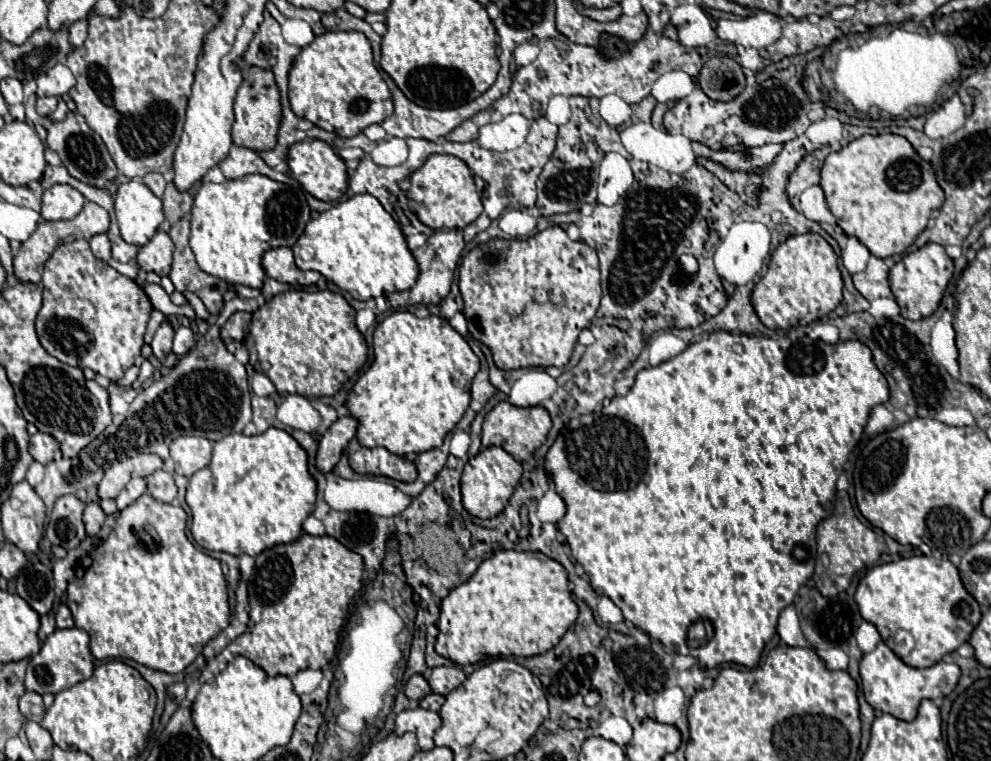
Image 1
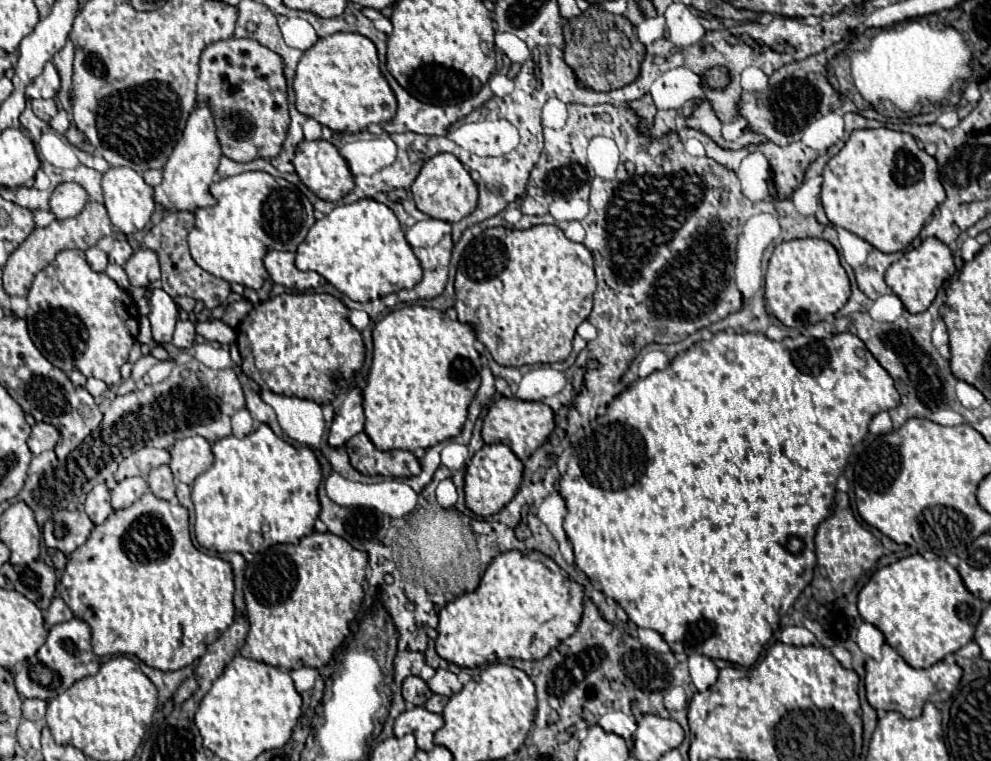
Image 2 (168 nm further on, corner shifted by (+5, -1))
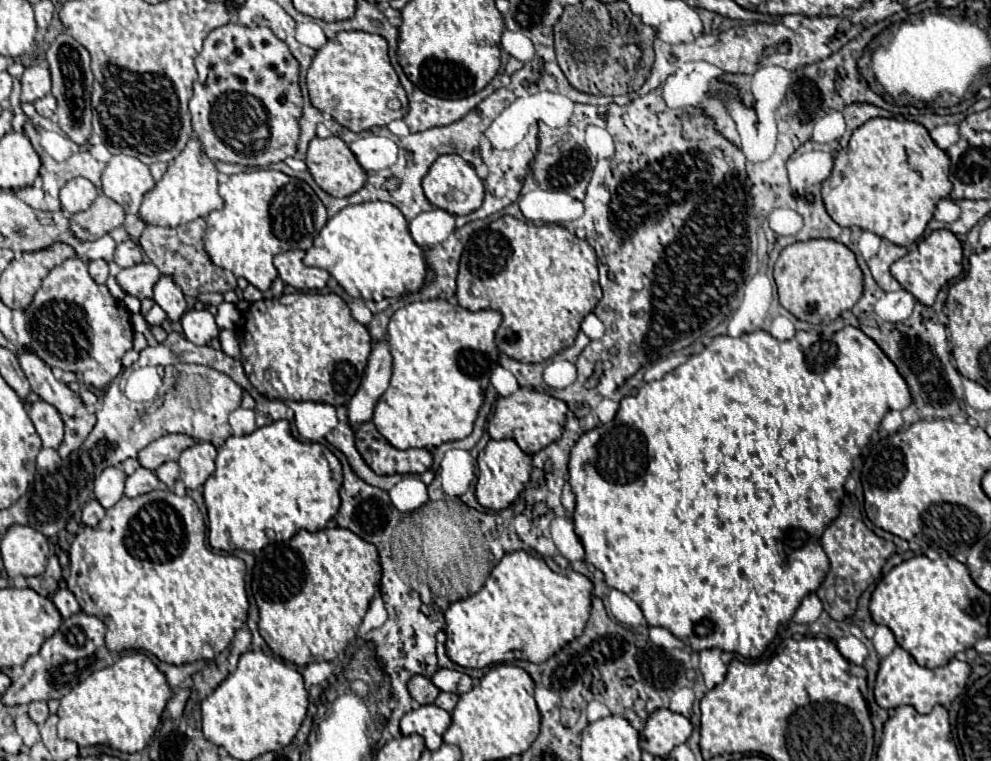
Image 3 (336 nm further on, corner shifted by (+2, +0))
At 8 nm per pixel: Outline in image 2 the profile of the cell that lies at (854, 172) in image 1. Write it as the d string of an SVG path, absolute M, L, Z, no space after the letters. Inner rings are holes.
M887 127L879 129L855 129L845 147L829 159L823 169L821 203L827 219L835 227L843 227L883 253L895 253L905 249L921 231L923 223L931 217L935 207L945 201L945 189L939 181L939 169L935 157L917 145L917 139L909 133L893 131Z

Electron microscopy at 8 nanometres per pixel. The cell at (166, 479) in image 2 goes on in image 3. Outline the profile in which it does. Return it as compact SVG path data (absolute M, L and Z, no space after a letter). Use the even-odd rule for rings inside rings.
M166 462L156 470L156 476L168 486L168 490L174 490L174 482L178 478L178 462Z

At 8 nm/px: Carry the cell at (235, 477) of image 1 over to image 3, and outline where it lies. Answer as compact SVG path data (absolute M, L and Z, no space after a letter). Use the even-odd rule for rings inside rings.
M278 420L272 422L268 426L262 426L258 430L254 430L252 434L246 436L230 436L224 446L218 450L216 456L216 472L204 482L204 502L206 502L206 510L208 510L208 542L214 550L222 550L222 552L234 552L234 550L246 550L246 552L254 552L254 550L262 550L264 546L272 544L272 542L286 542L290 540L298 530L308 530L308 532L318 532L322 528L326 528L328 520L338 512L340 506L340 496L338 496L338 486L342 484L342 466L338 462L338 458L324 446L318 442L298 442L288 428L286 420Z

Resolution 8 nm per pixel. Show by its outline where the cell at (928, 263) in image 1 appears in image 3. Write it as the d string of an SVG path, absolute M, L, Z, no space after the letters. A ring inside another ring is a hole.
M934 230L924 242L918 244L916 252L910 250L904 258L894 262L890 272L900 282L900 286L908 290L920 304L932 306L936 294L948 282L948 278L954 278L962 272L962 246L950 230Z

